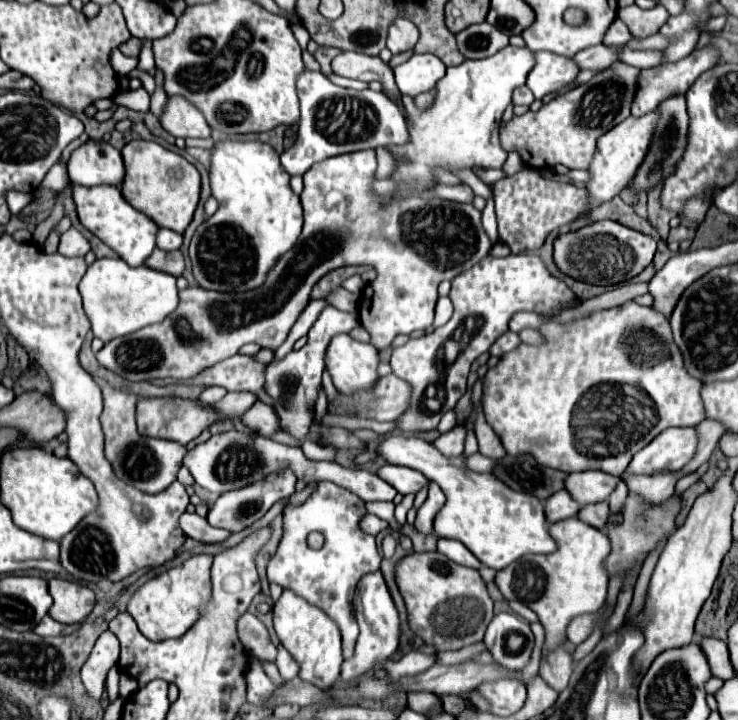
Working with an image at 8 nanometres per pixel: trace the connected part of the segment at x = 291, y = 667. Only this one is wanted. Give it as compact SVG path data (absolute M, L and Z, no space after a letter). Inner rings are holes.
M278 644L278 656L276 656L276 664L278 664L278 670L280 670L280 676L284 680L292 680L298 676L300 672L300 664L290 656L290 652Z

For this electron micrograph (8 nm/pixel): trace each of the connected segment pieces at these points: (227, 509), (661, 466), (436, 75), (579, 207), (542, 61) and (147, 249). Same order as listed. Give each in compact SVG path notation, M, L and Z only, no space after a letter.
M286 472L286 474L272 474L270 478L264 478L262 482L254 484L254 486L246 486L246 490L232 490L230 494L222 494L212 506L210 506L210 512L208 512L208 522L216 528L222 528L222 530L228 530L228 532L242 532L244 528L250 528L256 520L260 520L274 502L290 496L294 492L294 484L296 484L296 478L294 474Z
M668 428L632 458L626 472L652 474L654 470L682 470L694 458L696 448L696 428Z
M414 54L408 62L394 68L400 94L416 96L432 90L446 74L446 66L432 54Z
M524 168L522 172L494 184L494 202L498 236L510 246L512 254L518 254L524 250L538 250L554 228L574 222L574 218L586 210L586 190L572 184L544 180L534 168Z
M538 52L536 66L530 70L526 86L540 100L546 94L552 94L558 88L572 82L576 74L578 74L578 66L570 58L550 52Z
M74 186L74 202L76 202L80 222L94 236L98 236L104 244L108 244L126 264L142 266L146 262L146 258L154 252L158 226L148 216L134 210L124 200L118 186L98 186L98 188L96 186L94 188Z

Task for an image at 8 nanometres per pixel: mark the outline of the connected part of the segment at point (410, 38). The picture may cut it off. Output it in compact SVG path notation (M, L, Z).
M398 16L388 26L388 50L392 54L406 52L418 42L418 28L406 18Z

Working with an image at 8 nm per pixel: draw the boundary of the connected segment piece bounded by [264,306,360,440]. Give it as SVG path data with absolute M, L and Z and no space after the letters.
M326 306L318 320L314 322L314 326L308 332L308 342L304 348L300 348L298 352L292 352L290 356L286 356L280 362L270 362L266 366L266 394L276 398L276 412L282 418L282 430L290 430L292 436L296 436L298 440L302 440L312 424L312 408L318 396L318 388L322 384L322 372L324 372L324 352L326 346L330 342L330 338L340 330L340 332L348 332L354 326L358 326L360 320L356 314L346 314L334 306Z

